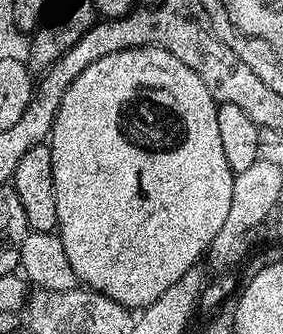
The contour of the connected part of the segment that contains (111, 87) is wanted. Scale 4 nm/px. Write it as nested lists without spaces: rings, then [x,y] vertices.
[[[128,48],[91,62],[91,66],[83,69],[62,93],[47,137],[55,235],[61,241],[70,270],[86,289],[101,293],[126,310],[140,310],[155,302],[155,298],[159,298],[167,286],[179,282],[181,275],[200,261],[200,252],[210,247],[209,239],[212,241],[216,237],[219,217],[223,212],[223,196],[217,193],[218,165],[207,146],[202,109],[197,109],[193,101],[194,93],[185,84],[181,85],[180,78],[171,69],[156,64],[149,56],[152,55],[146,49]]]

